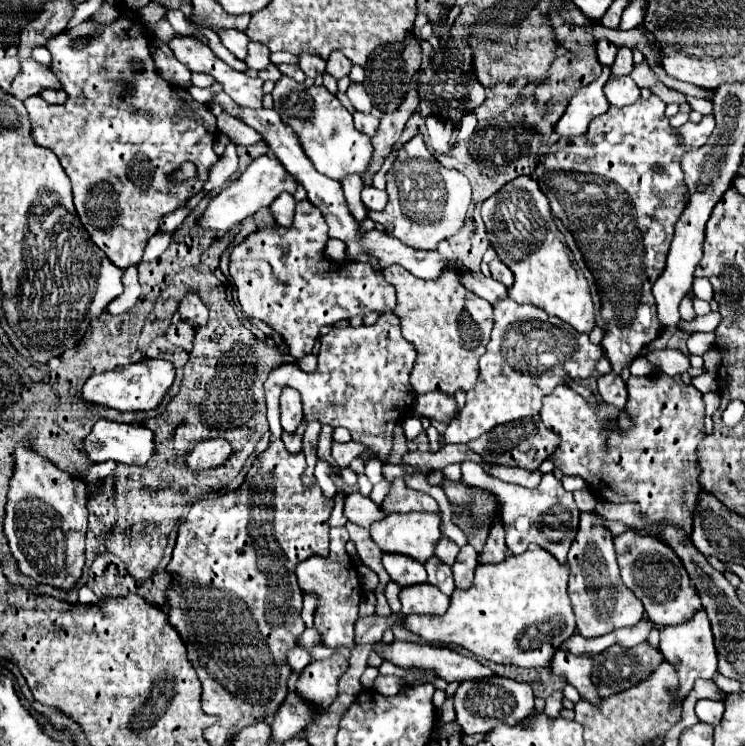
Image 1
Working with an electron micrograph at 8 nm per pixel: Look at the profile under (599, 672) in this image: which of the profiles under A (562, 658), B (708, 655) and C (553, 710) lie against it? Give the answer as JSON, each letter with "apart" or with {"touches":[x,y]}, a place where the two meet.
{"A":{"touches":[593,680]},"B":{"touches":[662,654]},"C":"apart"}

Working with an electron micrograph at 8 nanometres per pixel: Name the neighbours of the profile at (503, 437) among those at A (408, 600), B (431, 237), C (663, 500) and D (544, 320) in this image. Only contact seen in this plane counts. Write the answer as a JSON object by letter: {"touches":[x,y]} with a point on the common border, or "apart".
{"A":"apart","B":"apart","C":{"touches":[552,431]},"D":{"touches":[497,426]}}

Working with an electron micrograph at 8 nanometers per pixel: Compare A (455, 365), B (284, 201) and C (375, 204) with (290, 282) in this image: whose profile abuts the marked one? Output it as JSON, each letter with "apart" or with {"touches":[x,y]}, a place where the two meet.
{"A":{"touches":[391,285]},"B":{"touches":[292,220]},"C":"apart"}

